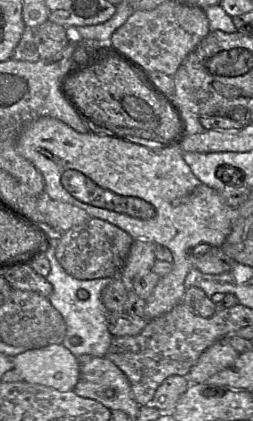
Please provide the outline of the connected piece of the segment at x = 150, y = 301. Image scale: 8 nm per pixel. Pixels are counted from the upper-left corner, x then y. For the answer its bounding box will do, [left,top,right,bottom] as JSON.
[17,117,236,320]

